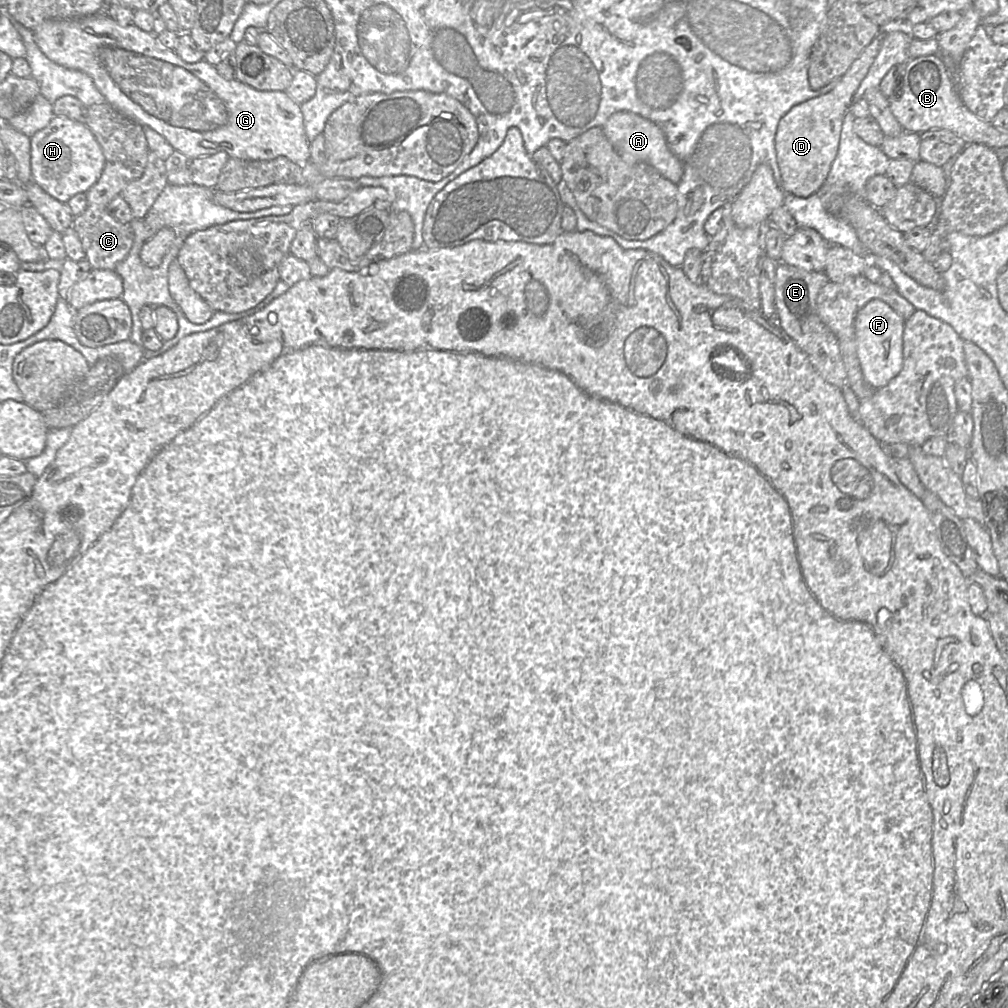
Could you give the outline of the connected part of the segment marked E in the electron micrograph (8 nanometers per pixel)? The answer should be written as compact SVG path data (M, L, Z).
M778 263L775 272L775 316L779 327L807 355L809 362L822 378L829 384L842 389L849 385L839 343L817 312L818 294L828 282L829 279L824 272L806 271Z

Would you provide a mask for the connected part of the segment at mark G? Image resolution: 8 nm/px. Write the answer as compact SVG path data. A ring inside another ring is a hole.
M95 14L93 16L77 19L48 20L36 27L35 30L33 30L33 34L36 44L47 58L63 67L79 70L88 74L92 78L97 89L105 97L107 103L139 125L148 126L155 130L165 138L175 151L180 152L190 159L225 152L230 158L245 161L267 161L277 157L285 157L297 165L302 165L309 161L310 143L307 140L304 129L303 114L300 108L301 105L294 102L285 91L260 91L243 84L236 79L225 80L219 75L216 67L212 66L204 59L196 63L186 63L175 53L174 50L163 46L154 33L147 33L134 24L122 26L108 14Z

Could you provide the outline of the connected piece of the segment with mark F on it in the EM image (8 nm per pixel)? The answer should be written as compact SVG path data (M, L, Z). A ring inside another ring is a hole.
M879 299L868 302L856 315L857 354L866 383L875 389L886 386L903 368L904 318Z

